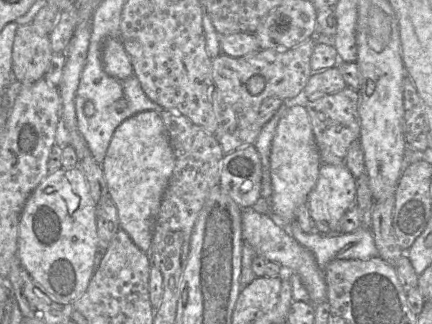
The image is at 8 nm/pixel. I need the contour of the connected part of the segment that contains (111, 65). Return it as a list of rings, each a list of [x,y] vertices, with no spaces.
[[[111,36],[102,45],[102,63],[104,71],[123,82],[133,75],[133,66],[120,37]]]

